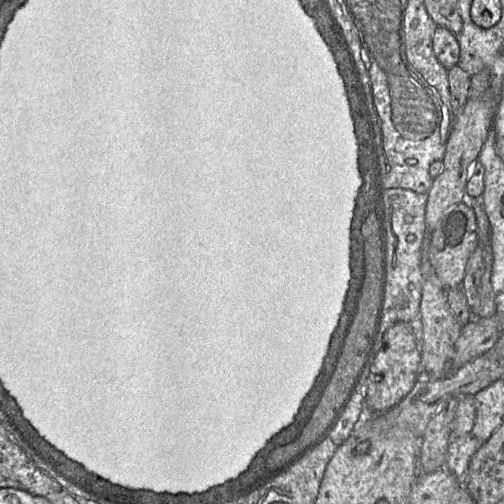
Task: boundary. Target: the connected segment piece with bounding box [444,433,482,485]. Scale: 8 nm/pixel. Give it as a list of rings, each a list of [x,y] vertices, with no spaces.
[[[471,433],[452,436],[444,469],[452,473],[461,485],[466,484],[469,463],[481,446],[482,442]]]

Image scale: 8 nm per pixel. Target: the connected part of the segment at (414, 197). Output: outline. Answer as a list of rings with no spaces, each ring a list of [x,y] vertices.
[[[404,188],[384,190],[386,215],[386,279],[384,301],[377,336],[383,336],[396,323],[408,322],[420,327],[422,297],[421,250],[425,232],[427,193]]]

